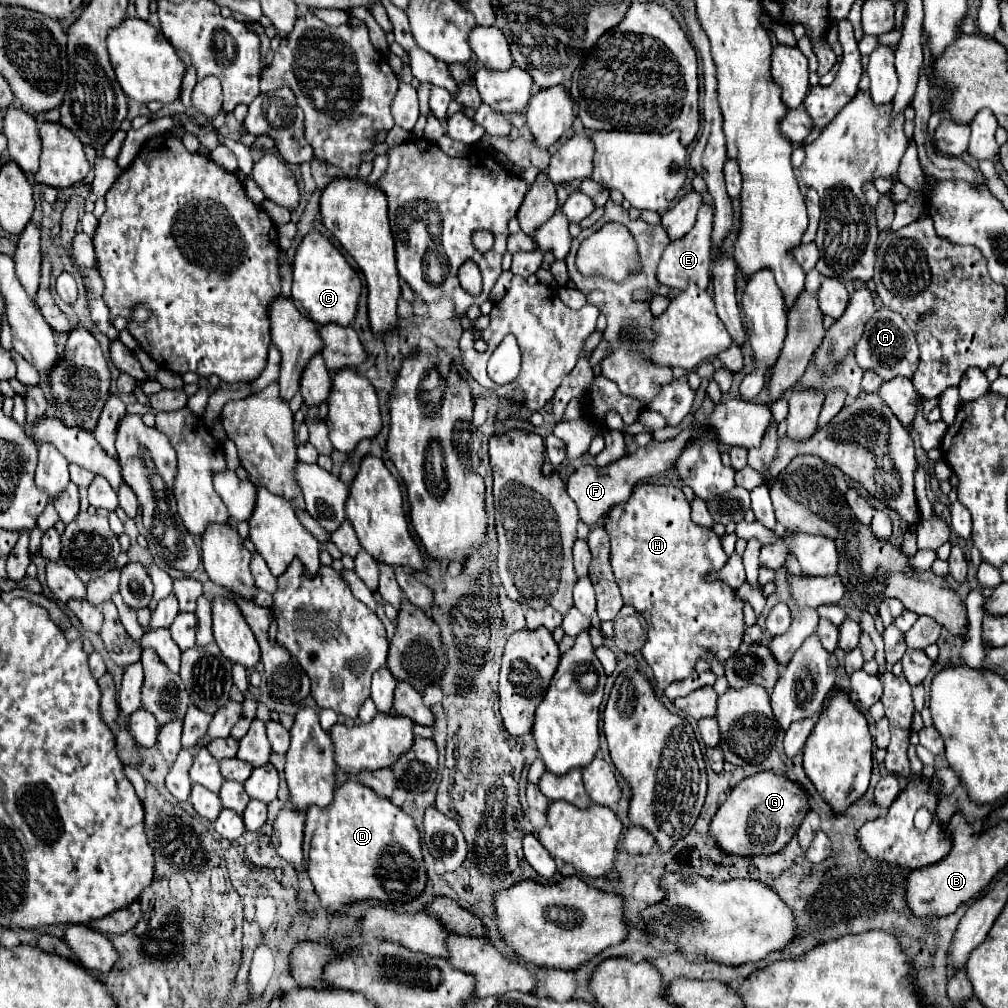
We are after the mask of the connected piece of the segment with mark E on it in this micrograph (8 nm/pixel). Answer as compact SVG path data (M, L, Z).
M703 203L699 207L699 215L697 215L697 223L695 227L683 237L683 239L675 239L667 245L659 269L657 269L657 279L663 285L669 285L673 289L687 289L687 285L693 281L697 283L701 289L705 289L709 285L711 279L711 225L713 225L713 205Z

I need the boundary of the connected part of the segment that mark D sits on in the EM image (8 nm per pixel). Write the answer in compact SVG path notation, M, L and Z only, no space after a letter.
M345 781L343 785L335 787L333 801L327 807L309 807L305 813L305 839L303 839L303 853L305 853L305 867L313 881L315 893L321 899L321 905L327 911L335 911L337 907L355 901L355 899L381 899L381 901L397 901L405 903L417 897L425 887L425 865L419 845L419 831L415 821L403 813L397 805L393 805L385 797L377 797L375 791L369 791L359 781Z

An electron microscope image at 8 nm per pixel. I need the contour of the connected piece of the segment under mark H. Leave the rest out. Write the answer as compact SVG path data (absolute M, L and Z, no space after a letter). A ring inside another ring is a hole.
M645 483L637 485L625 503L613 505L605 515L603 525L611 541L611 565L623 601L633 605L647 621L647 643L641 653L653 669L659 689L685 679L693 671L695 661L701 659L707 649L713 651L721 663L725 663L725 659L729 659L729 655L733 655L733 651L741 645L745 629L743 601L737 601L733 589L725 583L707 579L711 571L719 571L729 559L721 547L721 539L713 529L695 525L689 513L689 501L679 487Z

